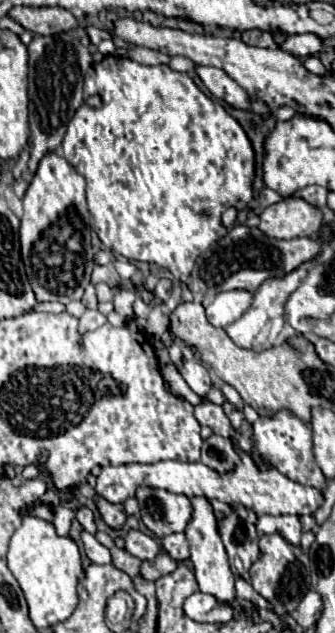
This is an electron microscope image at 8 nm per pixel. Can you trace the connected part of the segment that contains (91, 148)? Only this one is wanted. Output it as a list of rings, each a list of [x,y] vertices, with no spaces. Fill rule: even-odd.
[[[111,54],[105,56],[99,64],[93,64],[85,76],[85,98],[89,96],[101,96],[101,108],[91,108],[83,104],[73,120],[67,126],[67,134],[63,138],[63,152],[65,160],[81,174],[87,178],[87,206],[92,216],[91,226],[101,238],[101,242],[111,248],[113,252],[129,258],[129,260],[139,260],[139,262],[151,262],[161,268],[167,268],[175,280],[185,282],[195,266],[195,260],[201,252],[205,252],[213,242],[217,242],[223,236],[223,224],[221,224],[221,214],[229,208],[235,206],[237,210],[247,208],[249,200],[253,198],[253,174],[255,174],[255,154],[253,146],[239,126],[239,122],[225,112],[225,108],[219,102],[213,102],[209,96],[205,96],[197,84],[185,74],[185,72],[175,72],[169,66],[145,66],[135,60]]]

